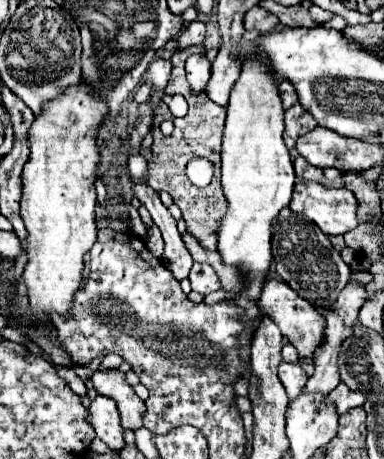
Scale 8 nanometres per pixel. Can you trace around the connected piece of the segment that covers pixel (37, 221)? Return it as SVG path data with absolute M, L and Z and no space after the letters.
M86 84L70 86L62 98L54 98L52 102L44 104L40 116L36 116L34 124L30 126L30 158L22 172L22 202L20 202L20 216L26 224L28 238L26 238L26 254L28 262L24 266L22 278L26 284L26 296L30 302L32 314L46 326L52 322L52 314L60 314L64 318L70 316L70 308L74 304L74 294L78 286L84 282L84 254L96 242L96 168L100 162L96 150L96 132L102 124L106 114L106 104L90 94Z

